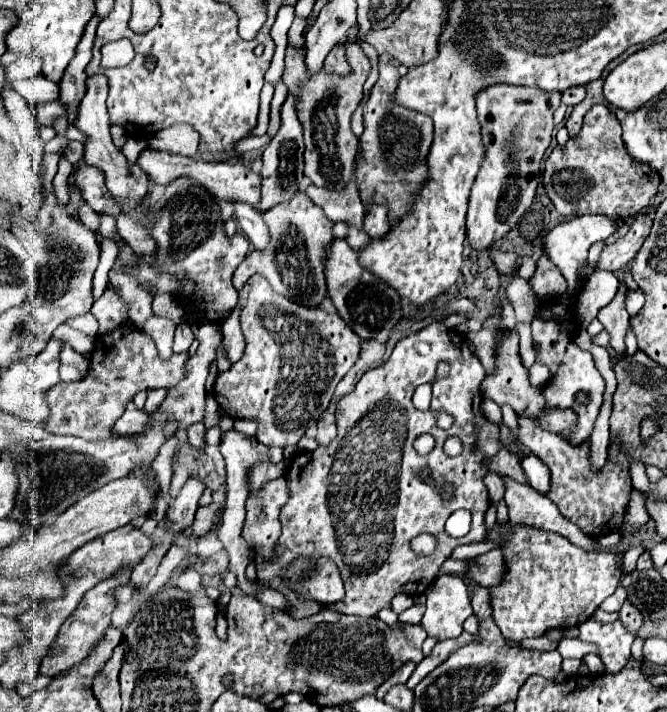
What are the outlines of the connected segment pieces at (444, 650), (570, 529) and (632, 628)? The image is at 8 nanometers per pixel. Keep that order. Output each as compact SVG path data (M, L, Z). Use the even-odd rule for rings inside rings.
M461 632L459 638L437 642L435 648L431 650L431 654L417 664L415 672L411 674L411 678L407 680L405 686L407 686L407 688L415 688L431 670L435 670L441 662L445 662L445 660L453 654L453 650L457 650L457 648L461 648L461 646L467 646L467 644L471 644L471 642L479 642L479 636L477 636L477 634L469 634L469 632Z
M501 476L505 482L505 502L509 508L509 520L515 524L529 524L529 526L539 526L543 530L553 530L557 534L561 534L563 538L567 538L573 546L585 550L585 552L595 552L597 550L597 540L591 538L589 534L583 534L583 530L579 526L575 526L573 522L567 522L567 518L563 518L563 514L559 514L557 506L543 494L539 494L537 490L533 490L529 484L519 484L517 480L509 478L509 476Z
M625 602L625 604L621 606L621 610L619 610L619 620L623 622L623 626L625 626L631 634L635 634L635 632L641 628L641 624L643 624L643 614L641 614L631 602Z

